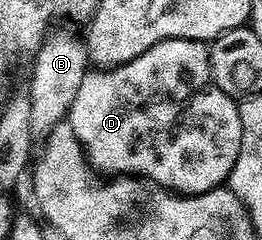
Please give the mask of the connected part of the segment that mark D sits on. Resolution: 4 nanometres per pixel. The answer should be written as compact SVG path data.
M174 37L168 41L157 43L149 47L137 59L129 59L129 63L124 65L113 65L110 69L96 68L81 79L81 87L77 87L77 95L73 95L73 103L69 107L66 121L73 127L73 135L81 143L83 152L87 154L87 162L99 175L130 175L145 181L151 181L154 185L160 185L162 189L169 189L173 193L204 193L210 189L220 188L230 178L233 167L237 163L237 155L241 151L241 115L240 106L236 98L225 95L221 87L211 74L211 64L209 63L209 49L202 41L190 41L184 37Z

